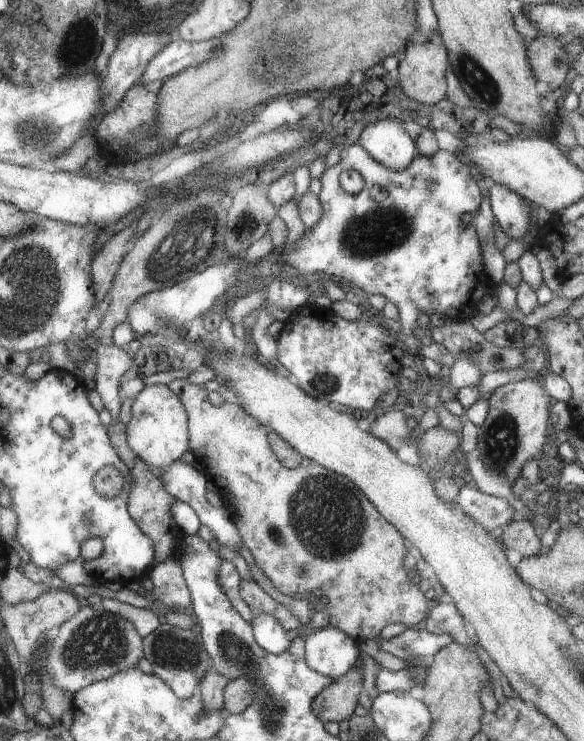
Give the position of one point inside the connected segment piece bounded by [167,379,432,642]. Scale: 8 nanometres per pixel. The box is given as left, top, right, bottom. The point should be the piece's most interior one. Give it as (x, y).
(310, 529)

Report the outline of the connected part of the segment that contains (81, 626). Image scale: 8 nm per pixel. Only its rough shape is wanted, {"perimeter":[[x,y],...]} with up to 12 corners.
{"perimeter":[[83,606],[54,633],[52,682],[74,694],[136,668],[136,626]]}

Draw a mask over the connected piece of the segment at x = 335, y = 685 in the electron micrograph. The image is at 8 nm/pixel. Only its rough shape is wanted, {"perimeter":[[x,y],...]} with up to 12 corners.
{"perimeter":[[362,665],[325,686],[314,714],[349,720],[363,692]]}

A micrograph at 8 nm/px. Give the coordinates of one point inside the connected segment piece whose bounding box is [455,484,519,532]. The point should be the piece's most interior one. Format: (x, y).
(493, 512)

